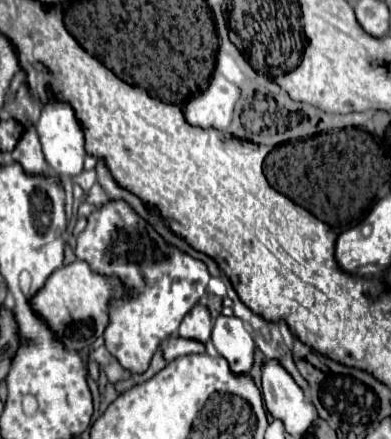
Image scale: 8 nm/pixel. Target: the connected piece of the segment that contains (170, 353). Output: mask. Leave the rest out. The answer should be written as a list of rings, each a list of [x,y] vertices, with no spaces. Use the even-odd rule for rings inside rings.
[[[171,337],[169,347],[163,351],[167,361],[173,361],[181,355],[191,355],[191,353],[205,353],[203,343],[193,343],[191,339],[181,339],[181,337]]]

